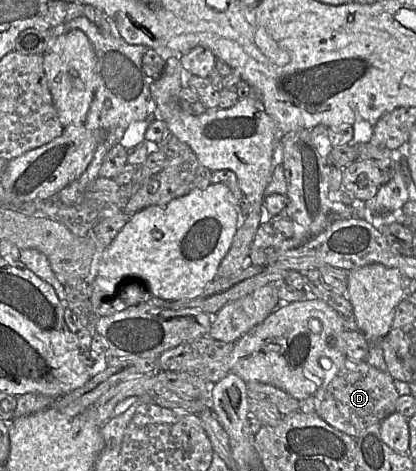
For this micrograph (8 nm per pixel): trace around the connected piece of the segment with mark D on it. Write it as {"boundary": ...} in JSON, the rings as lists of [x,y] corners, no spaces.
{"boundary":[[[346,359],[342,369],[313,395],[315,412],[330,426],[358,438],[373,424],[395,412],[396,401],[400,397],[395,380],[388,372],[371,366],[367,361]]]}

